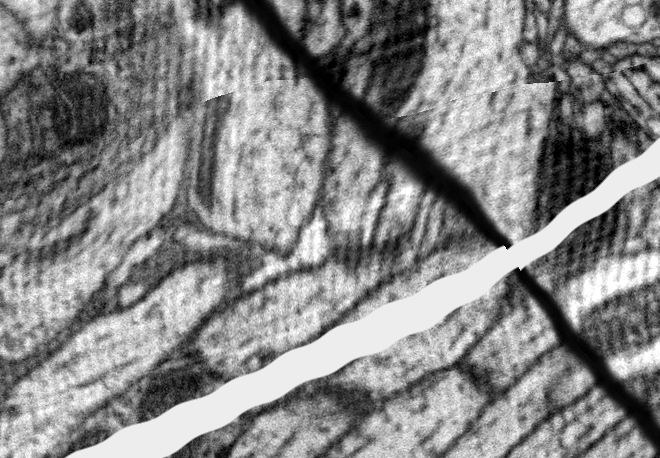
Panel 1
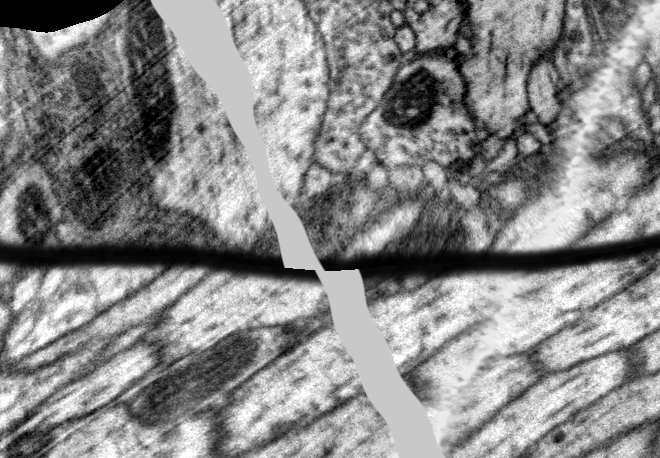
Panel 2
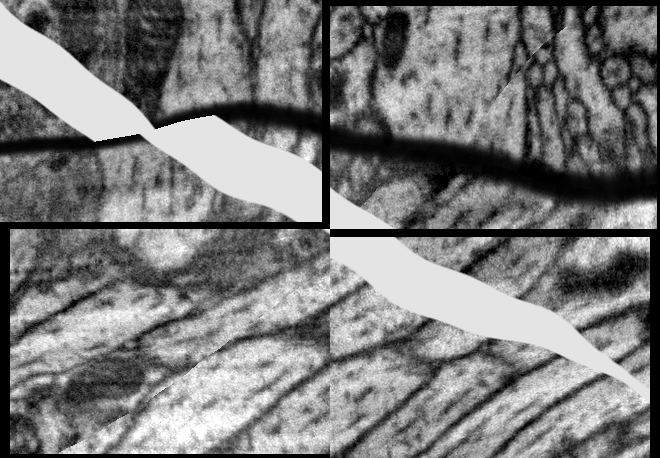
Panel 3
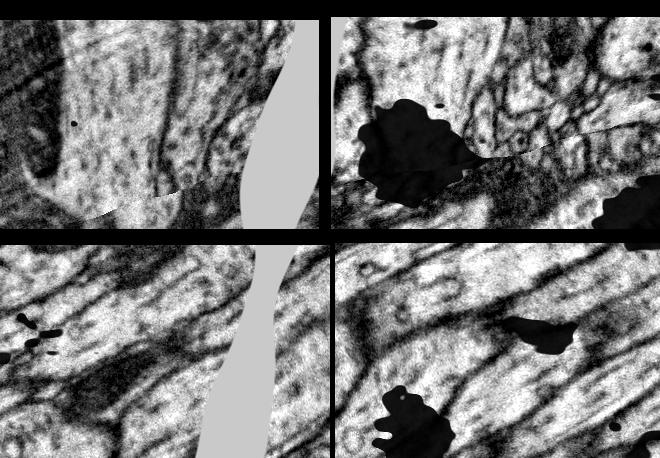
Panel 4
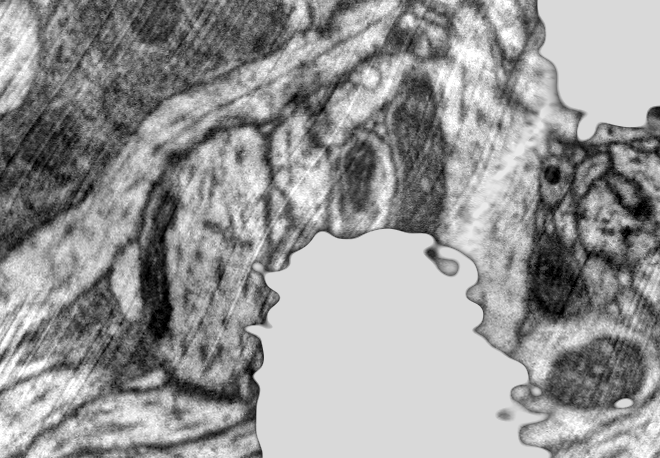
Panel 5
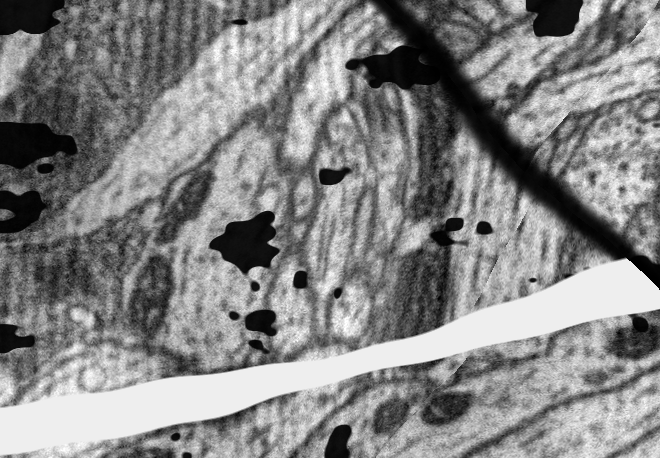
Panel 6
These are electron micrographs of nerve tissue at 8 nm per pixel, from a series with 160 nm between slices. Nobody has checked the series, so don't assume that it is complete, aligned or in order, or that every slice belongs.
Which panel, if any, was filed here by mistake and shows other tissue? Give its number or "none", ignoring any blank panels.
none

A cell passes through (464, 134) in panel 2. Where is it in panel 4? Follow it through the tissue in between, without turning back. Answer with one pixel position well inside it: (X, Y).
(341, 149)

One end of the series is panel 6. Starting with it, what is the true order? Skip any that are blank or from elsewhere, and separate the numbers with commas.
6, 5, 1, 3, 4, 2

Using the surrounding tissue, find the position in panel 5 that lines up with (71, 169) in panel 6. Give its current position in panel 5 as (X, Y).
(61, 197)

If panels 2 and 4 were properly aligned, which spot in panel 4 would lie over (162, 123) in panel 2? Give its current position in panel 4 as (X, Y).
(39, 94)

